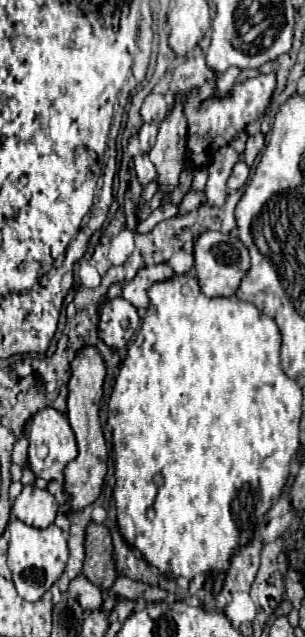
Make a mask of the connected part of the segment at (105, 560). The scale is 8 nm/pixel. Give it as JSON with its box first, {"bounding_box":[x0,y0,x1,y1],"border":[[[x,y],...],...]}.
{"bounding_box":[84,523,116,591],"border":[[[90,523],[86,527],[86,559],[84,575],[98,589],[108,591],[116,579],[116,567],[112,559],[112,539],[104,525]]]}

